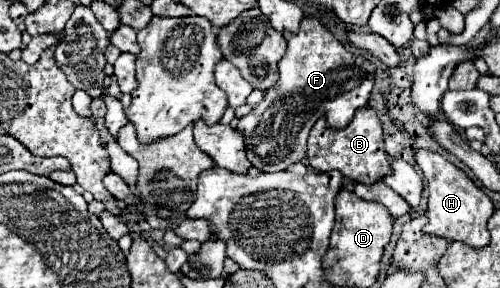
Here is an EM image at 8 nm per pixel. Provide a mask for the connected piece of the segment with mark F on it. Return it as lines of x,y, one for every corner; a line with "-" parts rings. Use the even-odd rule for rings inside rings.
304,18
300,24
300,32
284,32
284,38
288,42
288,50
278,64
280,78
276,86
270,88
262,102
248,116
240,118
236,126
236,130
244,134
246,154
250,162
262,172
282,172
290,164
302,162
302,158
306,156
306,140
316,120
322,118
324,112
332,112
332,130
342,130
352,120
354,112
368,104
374,86
374,64
368,62
364,56
346,52
346,48
316,18

